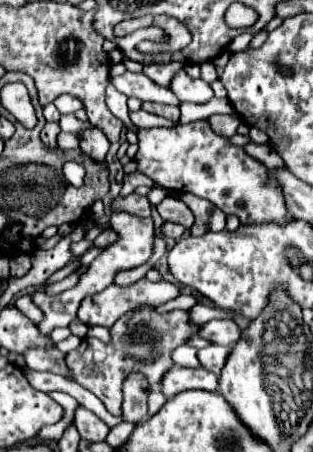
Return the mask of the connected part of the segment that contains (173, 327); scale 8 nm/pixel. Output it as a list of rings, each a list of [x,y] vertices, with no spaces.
[[[137,308],[133,314],[125,314],[113,326],[113,342],[105,344],[97,338],[83,338],[79,348],[65,356],[65,362],[75,378],[77,384],[91,390],[105,408],[113,416],[121,416],[121,402],[123,402],[123,382],[129,372],[141,372],[147,380],[157,388],[163,374],[173,366],[171,352],[185,344],[191,334],[199,328],[189,322],[189,314],[185,310],[173,310],[167,314],[157,314],[153,308]]]

